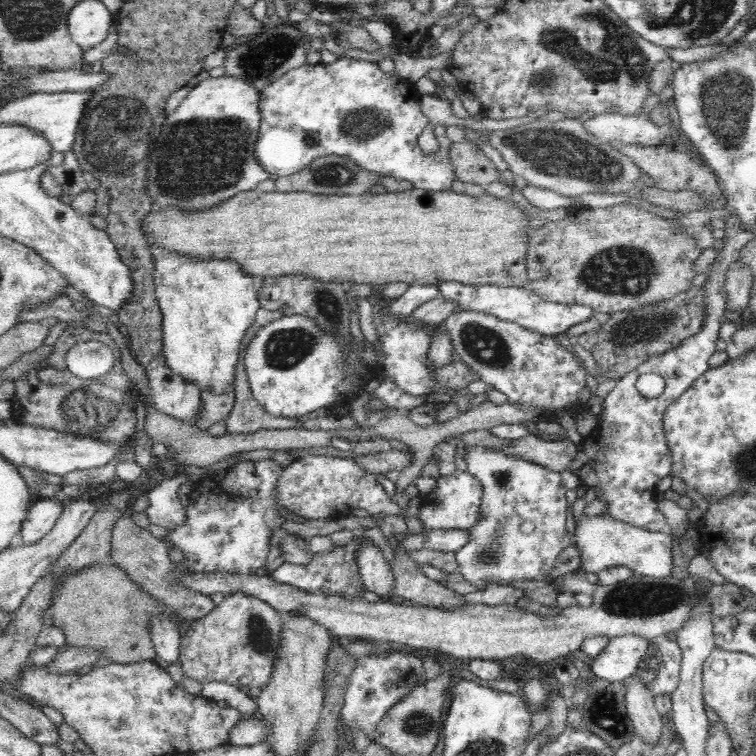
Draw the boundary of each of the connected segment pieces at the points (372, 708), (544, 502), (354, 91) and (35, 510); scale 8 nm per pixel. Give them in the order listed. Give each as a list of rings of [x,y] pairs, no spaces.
[[[392,651],[388,656],[364,656],[356,659],[356,666],[348,678],[348,688],[345,692],[345,701],[341,710],[341,721],[354,740],[357,732],[375,738],[377,726],[388,712],[409,696],[418,686],[427,682],[422,655]]]
[[[468,446],[465,462],[467,471],[484,485],[482,520],[468,530],[472,533],[472,542],[460,548],[455,556],[465,580],[474,584],[478,590],[484,590],[486,586],[505,585],[513,580],[544,579],[551,571],[559,552],[570,546],[574,539],[565,527],[570,493],[562,483],[561,472],[486,446]]]
[[[345,55],[332,64],[307,62],[284,73],[280,80],[261,92],[259,107],[262,122],[254,152],[260,165],[270,175],[279,177],[296,174],[318,157],[336,155],[350,158],[359,168],[378,176],[406,180],[413,188],[434,192],[450,190],[457,175],[450,157],[453,142],[446,134],[447,126],[442,123],[434,125],[434,134],[442,145],[436,156],[424,154],[417,143],[422,130],[432,122],[422,111],[421,96],[408,78],[402,78],[398,72],[382,72],[378,62],[355,60]]]
[[[41,498],[29,508],[20,530],[24,544],[38,542],[54,528],[65,506],[54,498]]]

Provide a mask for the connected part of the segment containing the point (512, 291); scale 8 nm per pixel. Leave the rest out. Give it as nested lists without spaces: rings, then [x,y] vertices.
[[[445,280],[438,284],[441,297],[446,300],[454,300],[459,303],[459,310],[472,308],[477,312],[494,314],[501,320],[519,324],[524,328],[541,332],[546,336],[557,336],[568,332],[576,324],[587,323],[596,320],[596,311],[590,306],[582,304],[559,304],[553,301],[543,300],[535,292],[526,287],[509,286],[496,287],[490,285],[464,284],[455,280]]]

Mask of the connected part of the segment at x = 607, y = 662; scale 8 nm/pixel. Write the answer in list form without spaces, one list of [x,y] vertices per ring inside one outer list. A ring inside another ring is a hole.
[[[625,634],[609,640],[606,649],[591,662],[598,678],[611,682],[627,681],[638,672],[638,666],[652,643],[640,634]]]

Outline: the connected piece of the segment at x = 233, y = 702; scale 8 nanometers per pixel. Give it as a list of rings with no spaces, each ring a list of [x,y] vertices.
[[[225,681],[208,682],[202,686],[200,696],[228,704],[231,708],[236,708],[244,713],[247,719],[257,715],[257,701],[246,692],[242,692],[240,687]]]

